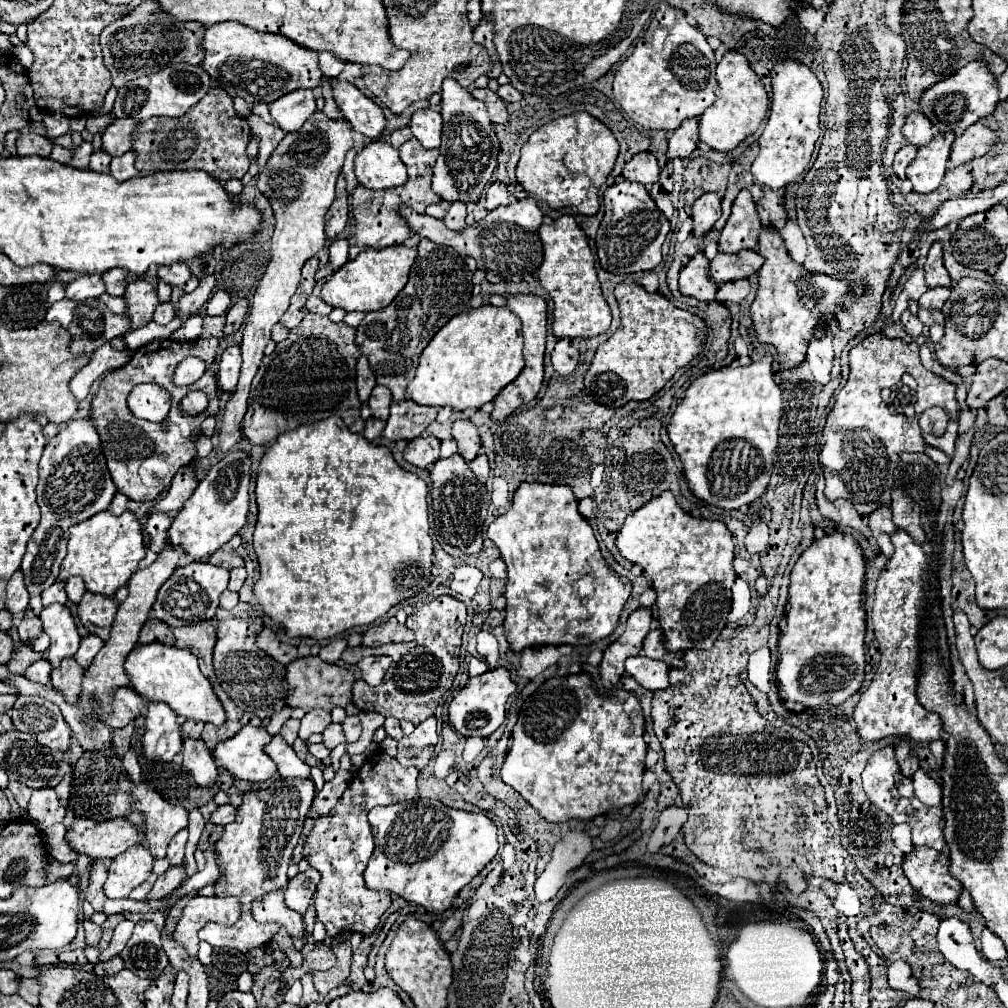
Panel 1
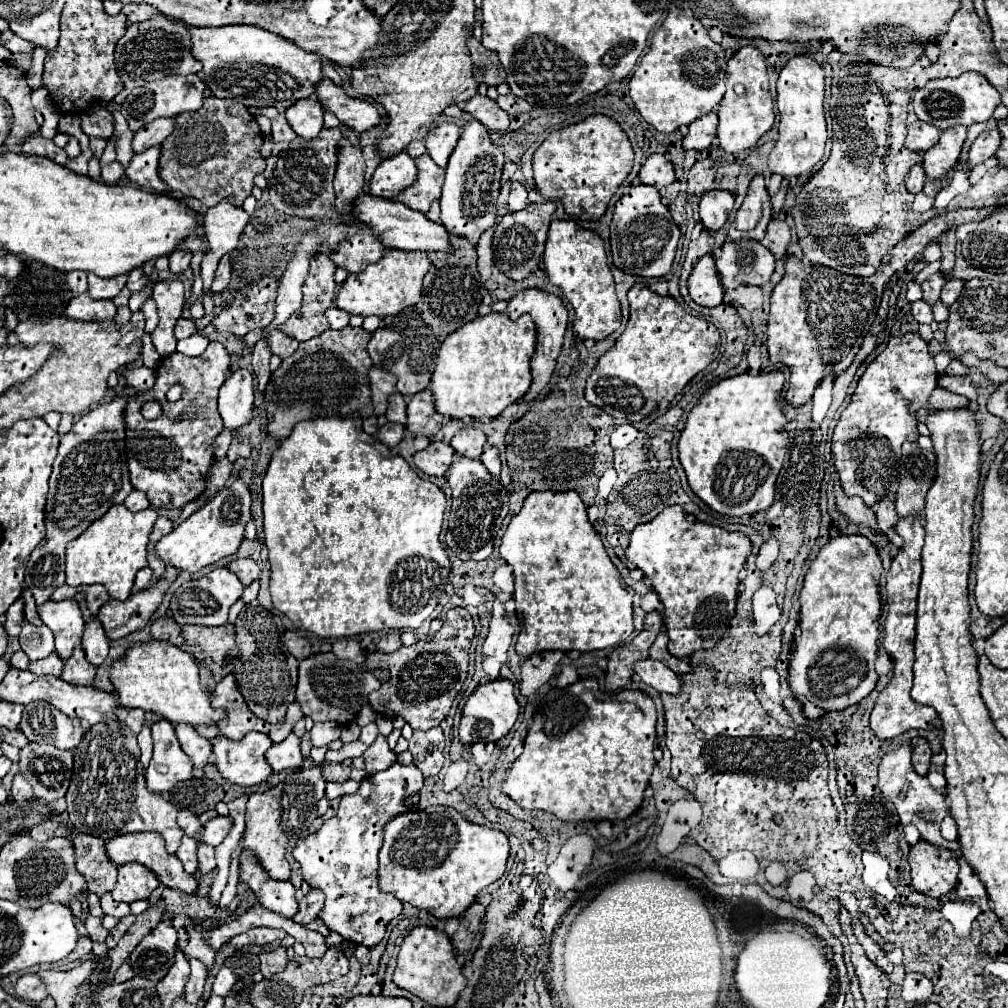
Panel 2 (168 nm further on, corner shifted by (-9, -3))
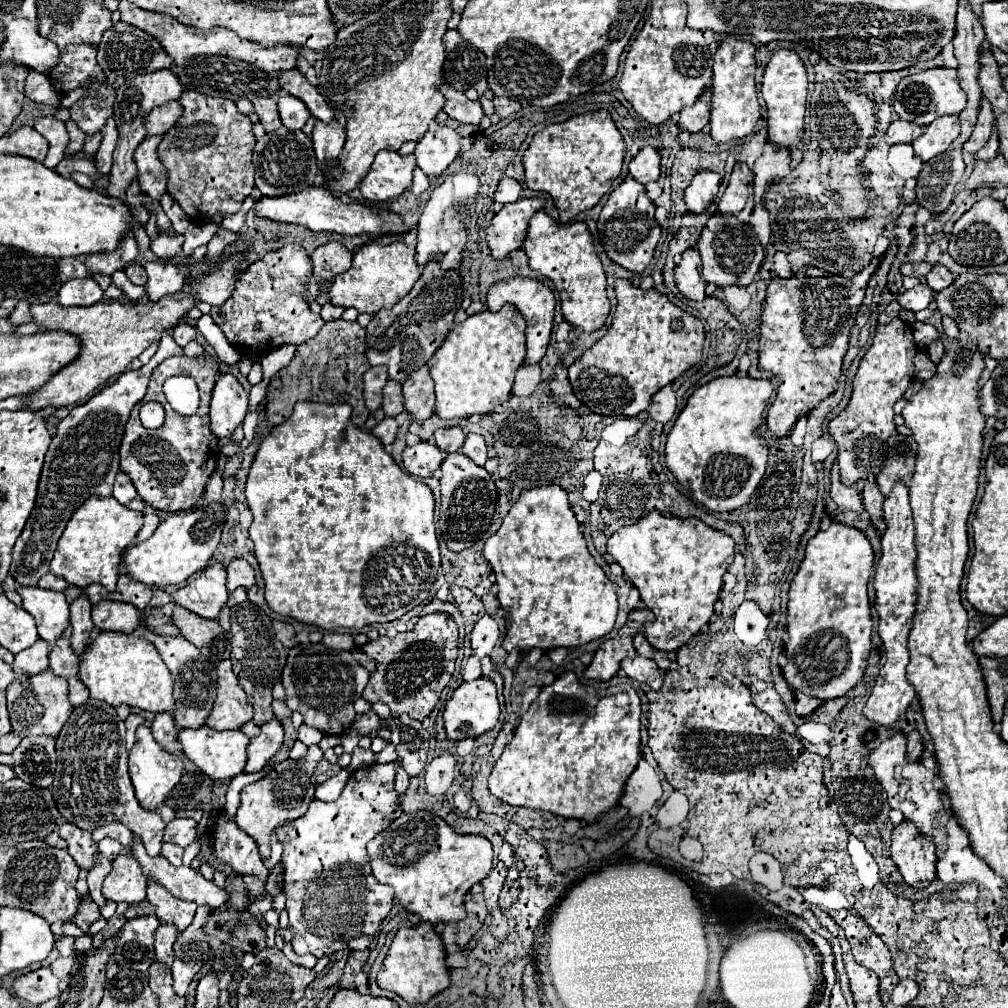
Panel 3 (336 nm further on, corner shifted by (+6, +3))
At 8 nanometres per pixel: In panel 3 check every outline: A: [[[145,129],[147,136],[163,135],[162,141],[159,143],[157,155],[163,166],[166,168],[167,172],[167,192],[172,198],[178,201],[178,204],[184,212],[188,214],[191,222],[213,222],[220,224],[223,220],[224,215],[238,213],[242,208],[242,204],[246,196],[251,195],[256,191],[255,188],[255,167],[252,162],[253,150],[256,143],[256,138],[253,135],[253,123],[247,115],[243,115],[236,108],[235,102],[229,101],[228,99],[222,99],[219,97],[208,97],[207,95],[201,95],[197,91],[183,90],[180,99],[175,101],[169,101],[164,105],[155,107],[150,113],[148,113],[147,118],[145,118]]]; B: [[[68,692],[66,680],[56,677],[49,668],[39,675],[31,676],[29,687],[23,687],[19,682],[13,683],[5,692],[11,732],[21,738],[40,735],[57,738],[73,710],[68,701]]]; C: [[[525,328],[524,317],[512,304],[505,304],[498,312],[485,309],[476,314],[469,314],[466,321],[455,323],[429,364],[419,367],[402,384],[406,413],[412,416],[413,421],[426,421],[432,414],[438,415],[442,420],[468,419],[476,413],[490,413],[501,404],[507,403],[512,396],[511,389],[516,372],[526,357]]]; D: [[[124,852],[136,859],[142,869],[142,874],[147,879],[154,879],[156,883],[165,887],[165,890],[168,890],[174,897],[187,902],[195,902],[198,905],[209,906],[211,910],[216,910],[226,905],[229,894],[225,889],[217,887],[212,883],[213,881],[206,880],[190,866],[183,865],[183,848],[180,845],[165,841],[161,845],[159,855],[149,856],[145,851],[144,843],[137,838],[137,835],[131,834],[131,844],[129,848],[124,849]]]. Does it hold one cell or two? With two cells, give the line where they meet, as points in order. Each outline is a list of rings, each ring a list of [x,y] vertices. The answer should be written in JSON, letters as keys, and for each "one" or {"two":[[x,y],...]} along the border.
{"A":{"two":[[177,100],[181,106],[182,114],[162,134]]},"B":"one","C":{"two":[[429,364],[428,371],[434,386],[433,406],[435,413]]},"D":{"two":[[160,854],[174,866],[182,865]]}}

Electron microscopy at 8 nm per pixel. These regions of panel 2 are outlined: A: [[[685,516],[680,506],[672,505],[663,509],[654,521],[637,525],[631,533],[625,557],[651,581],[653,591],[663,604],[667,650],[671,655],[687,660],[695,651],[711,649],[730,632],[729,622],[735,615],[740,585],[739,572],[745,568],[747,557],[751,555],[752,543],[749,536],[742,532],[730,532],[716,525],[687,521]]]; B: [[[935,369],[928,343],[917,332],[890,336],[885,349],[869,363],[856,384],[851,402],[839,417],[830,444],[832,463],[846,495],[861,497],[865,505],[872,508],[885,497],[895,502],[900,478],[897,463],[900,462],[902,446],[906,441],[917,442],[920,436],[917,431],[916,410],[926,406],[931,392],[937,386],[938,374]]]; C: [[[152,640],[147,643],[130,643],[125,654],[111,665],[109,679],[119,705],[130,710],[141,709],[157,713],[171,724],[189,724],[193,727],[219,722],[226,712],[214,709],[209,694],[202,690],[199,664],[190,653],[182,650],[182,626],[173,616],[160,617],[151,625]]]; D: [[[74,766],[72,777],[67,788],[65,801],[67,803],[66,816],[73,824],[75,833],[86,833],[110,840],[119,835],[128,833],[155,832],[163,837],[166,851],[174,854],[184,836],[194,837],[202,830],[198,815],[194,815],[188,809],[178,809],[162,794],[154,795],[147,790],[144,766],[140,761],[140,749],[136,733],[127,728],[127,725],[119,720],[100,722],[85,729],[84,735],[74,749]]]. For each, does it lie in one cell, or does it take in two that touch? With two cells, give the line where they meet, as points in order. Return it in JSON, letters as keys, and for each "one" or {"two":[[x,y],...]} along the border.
{"A":"one","B":"one","C":{"two":[[152,639],[166,640],[181,648]]},"D":{"two":[[179,809],[176,814],[176,824],[184,835]]}}

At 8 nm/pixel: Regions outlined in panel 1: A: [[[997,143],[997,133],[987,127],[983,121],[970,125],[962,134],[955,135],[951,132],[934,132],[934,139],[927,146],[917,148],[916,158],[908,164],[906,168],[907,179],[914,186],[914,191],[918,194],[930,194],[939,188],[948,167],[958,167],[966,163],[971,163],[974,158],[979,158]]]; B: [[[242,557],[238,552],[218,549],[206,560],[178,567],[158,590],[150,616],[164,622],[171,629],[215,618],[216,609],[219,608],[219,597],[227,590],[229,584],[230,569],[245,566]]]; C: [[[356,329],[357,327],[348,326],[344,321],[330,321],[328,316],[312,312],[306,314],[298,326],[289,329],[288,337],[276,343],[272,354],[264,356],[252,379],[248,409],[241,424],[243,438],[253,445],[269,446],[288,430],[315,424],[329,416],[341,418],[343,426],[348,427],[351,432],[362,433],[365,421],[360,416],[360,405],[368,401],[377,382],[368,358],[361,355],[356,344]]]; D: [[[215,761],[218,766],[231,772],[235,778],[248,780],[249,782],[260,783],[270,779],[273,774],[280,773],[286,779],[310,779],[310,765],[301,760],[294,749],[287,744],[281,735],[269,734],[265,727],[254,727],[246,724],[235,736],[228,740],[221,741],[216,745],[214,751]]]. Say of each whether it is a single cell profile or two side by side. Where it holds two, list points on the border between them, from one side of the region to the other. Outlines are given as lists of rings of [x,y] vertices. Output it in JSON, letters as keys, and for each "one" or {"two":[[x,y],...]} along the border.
{"A":{"two":[[956,135],[949,149],[948,166]]},"B":{"two":[[206,561],[218,565],[229,570]]},"C":{"two":[[360,354],[355,364],[354,381],[356,392],[361,402]]},"D":{"two":[[273,737],[264,747],[264,751],[275,763],[277,770]]}}

